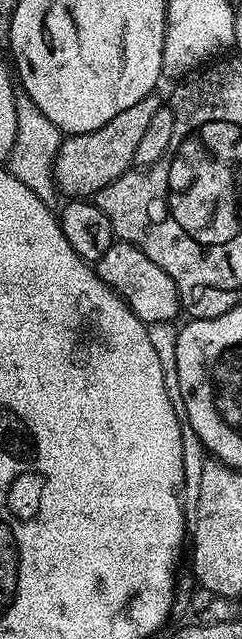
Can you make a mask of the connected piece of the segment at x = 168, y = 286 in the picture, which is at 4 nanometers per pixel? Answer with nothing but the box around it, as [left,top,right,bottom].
[94,242,182,324]

